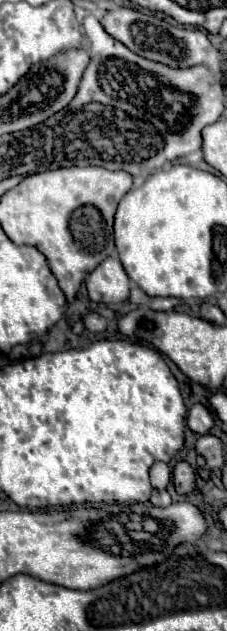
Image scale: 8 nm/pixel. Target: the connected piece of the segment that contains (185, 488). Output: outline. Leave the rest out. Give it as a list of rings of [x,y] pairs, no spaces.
[[[181,460],[173,468],[173,484],[179,494],[189,494],[195,490],[195,470],[189,466],[189,462]]]

